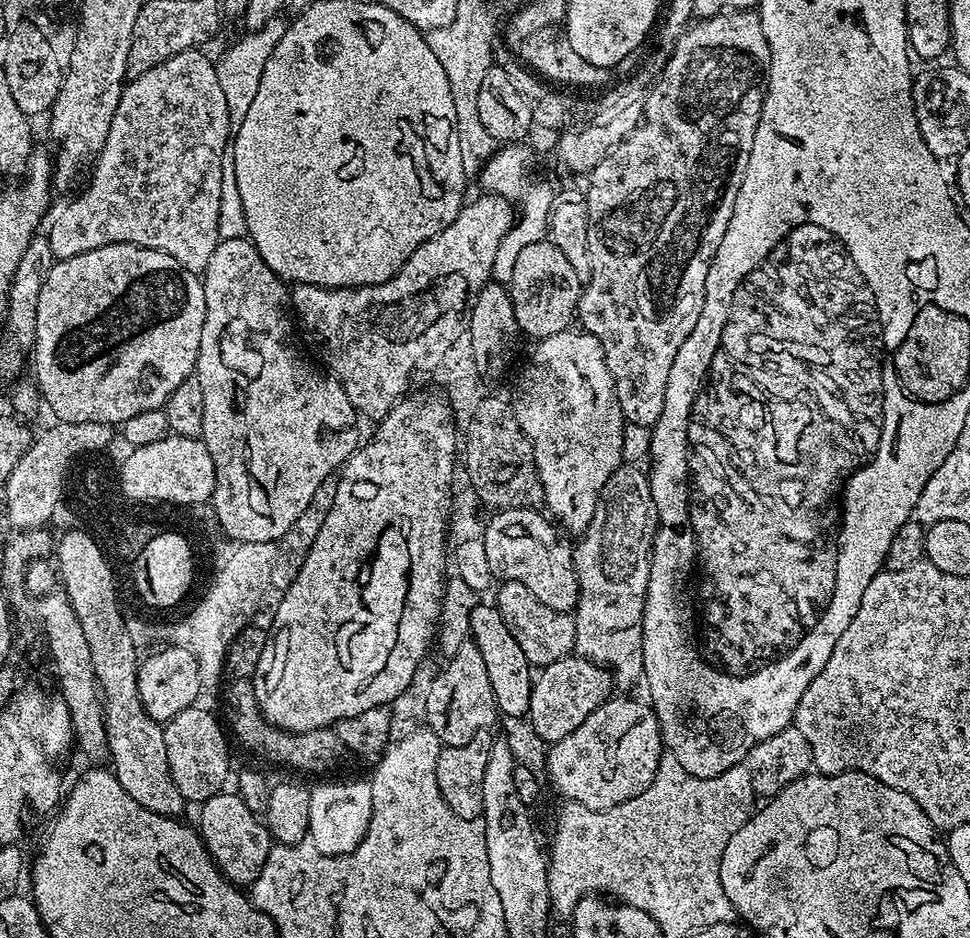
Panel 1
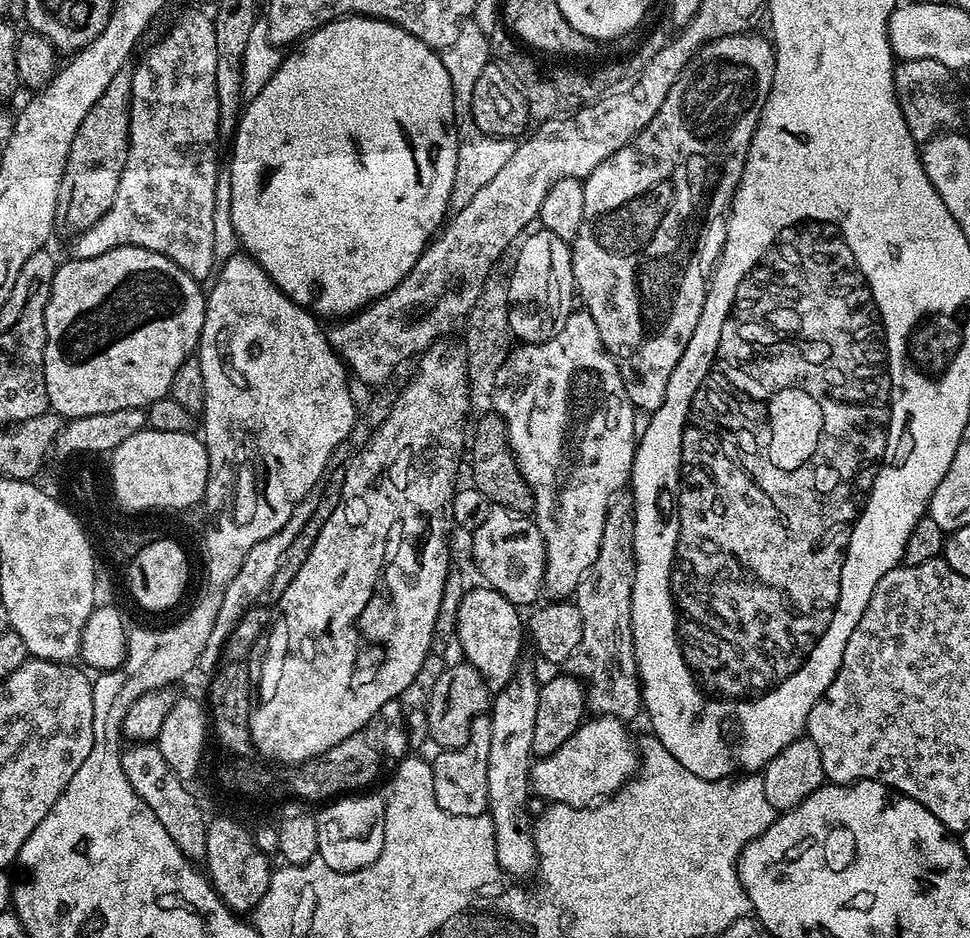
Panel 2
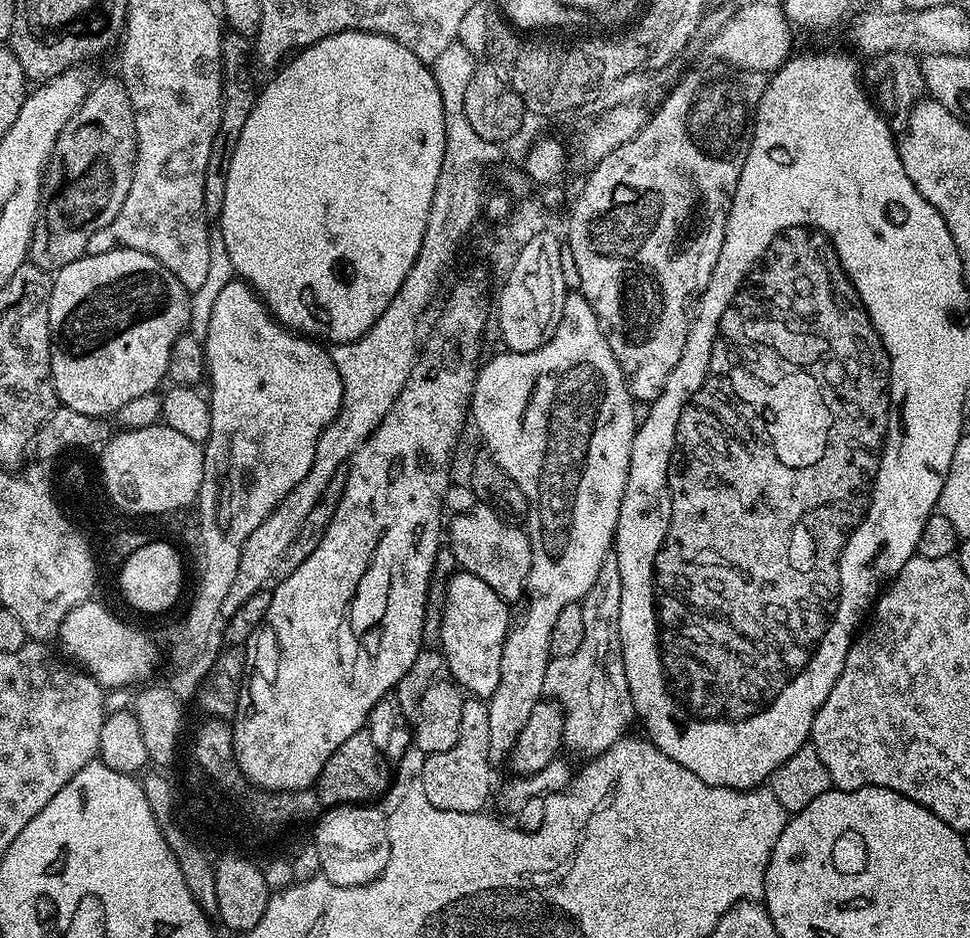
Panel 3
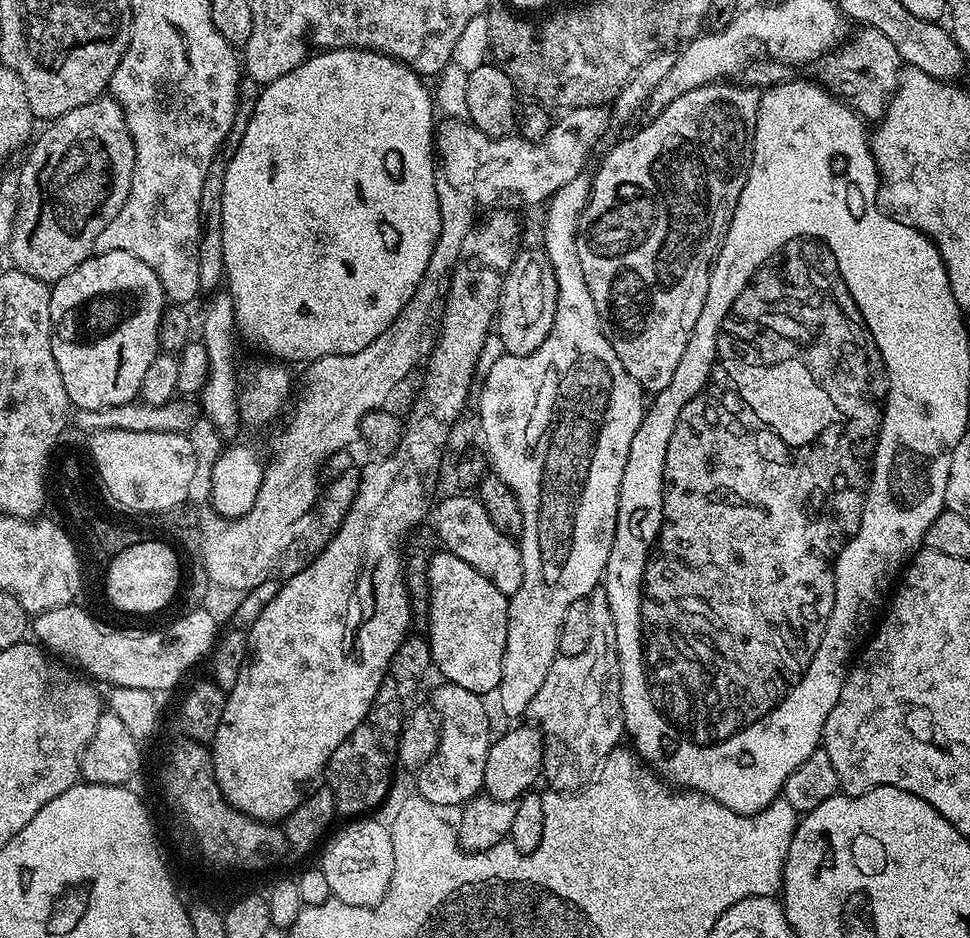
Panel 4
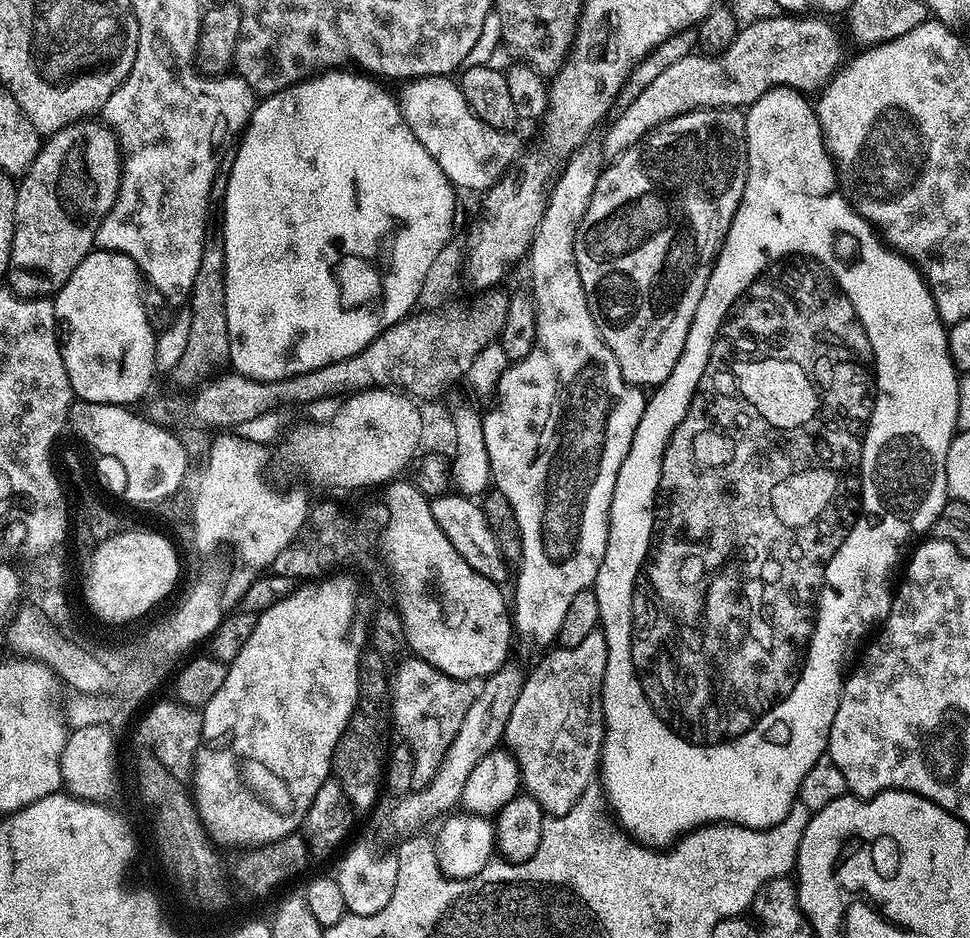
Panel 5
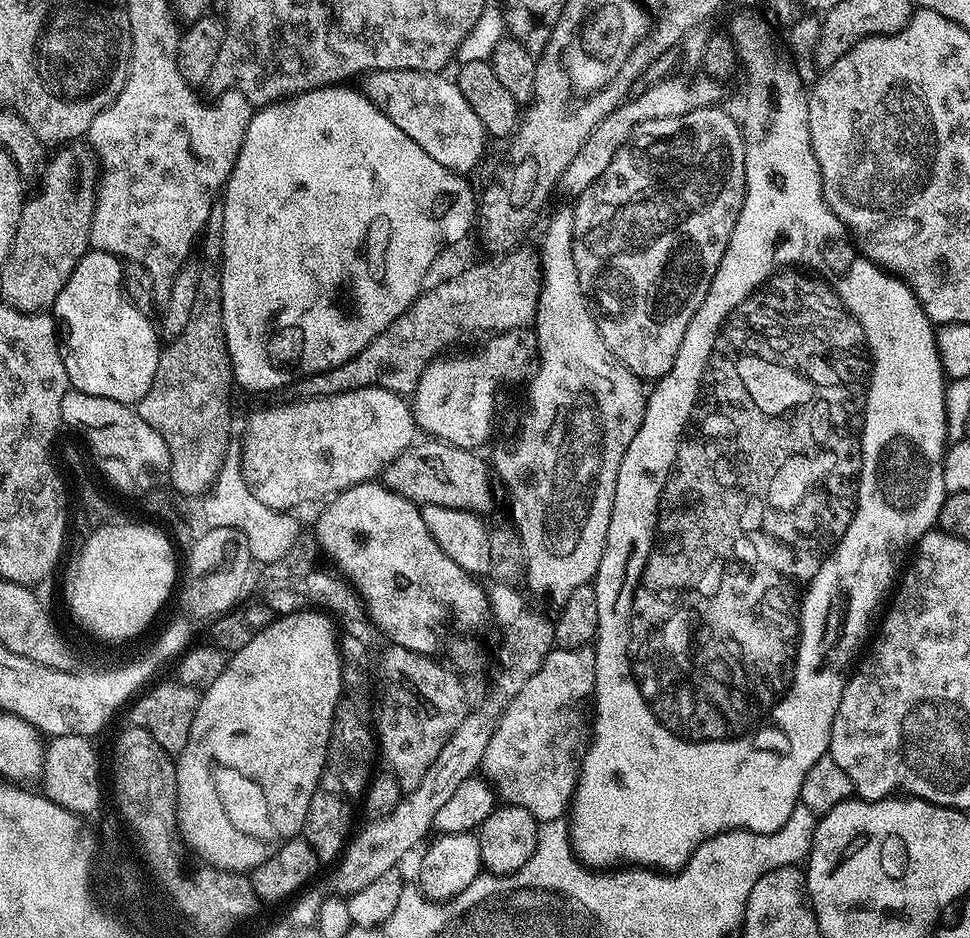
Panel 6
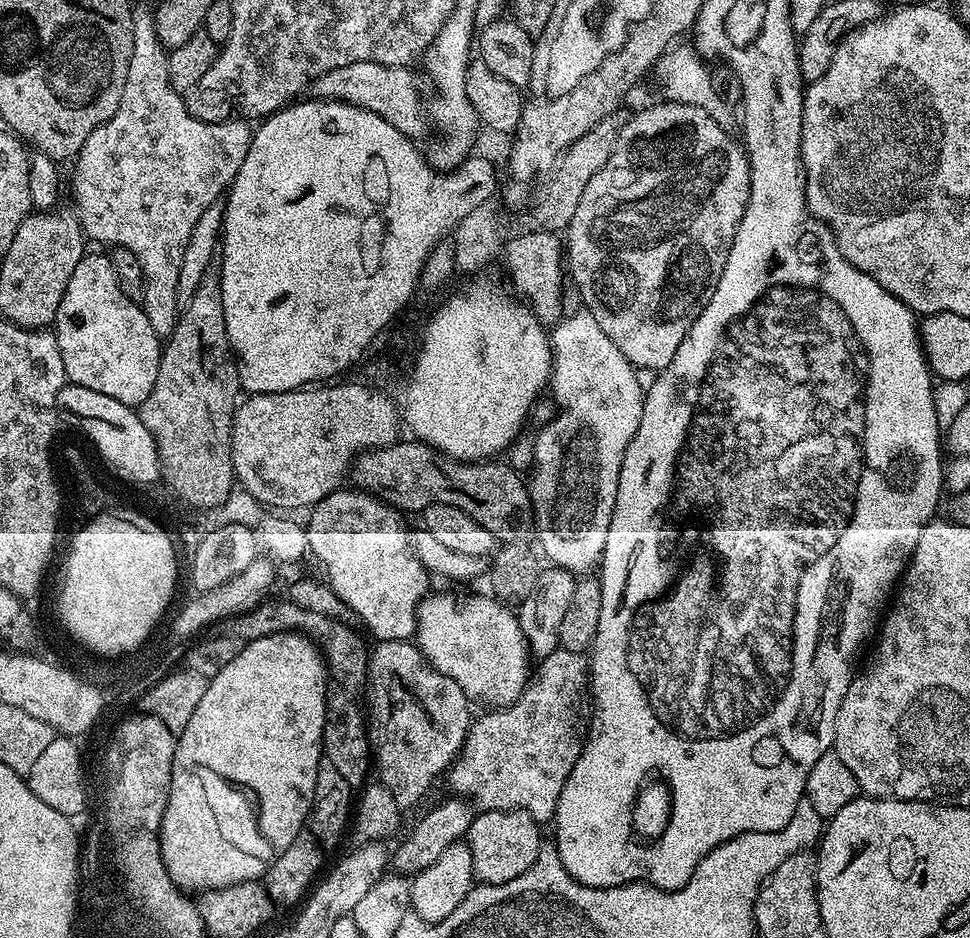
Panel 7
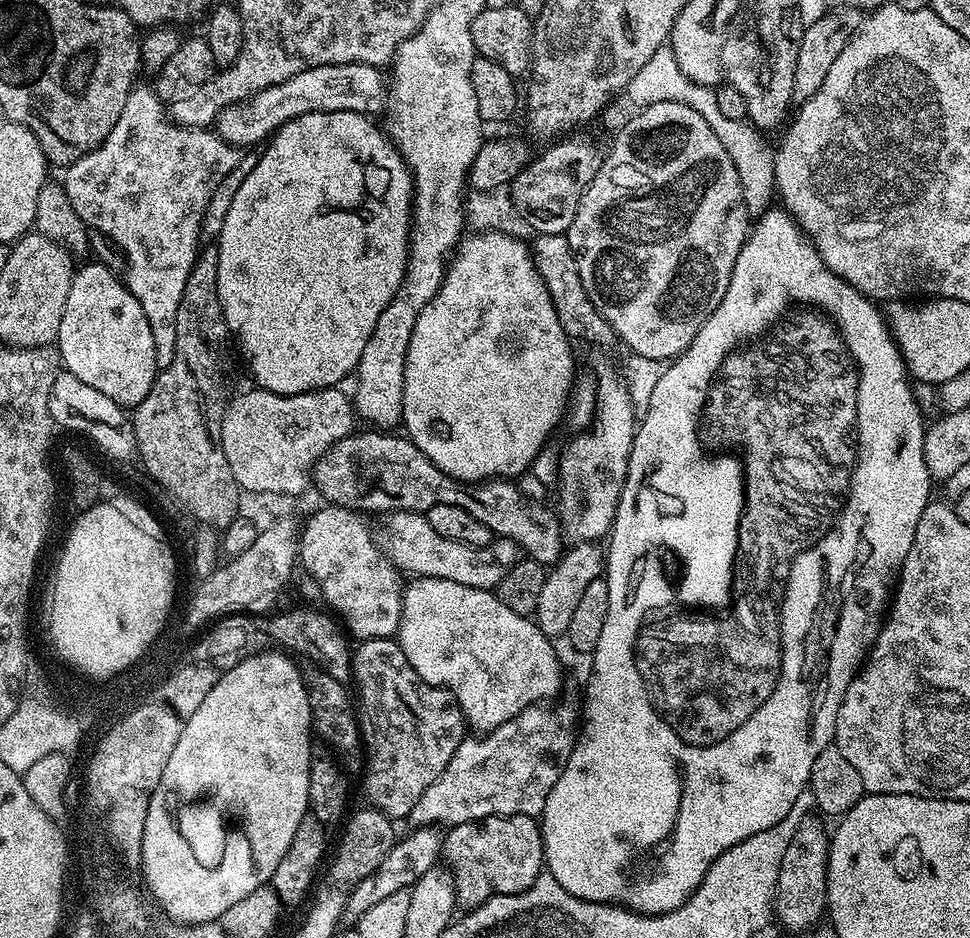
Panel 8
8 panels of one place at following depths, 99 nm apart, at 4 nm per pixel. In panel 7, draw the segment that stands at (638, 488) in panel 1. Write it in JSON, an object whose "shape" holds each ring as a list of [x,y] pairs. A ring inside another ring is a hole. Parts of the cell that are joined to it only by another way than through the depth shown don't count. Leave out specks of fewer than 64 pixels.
{"shape":[[[557,647],[556,651],[543,657],[539,661],[540,669],[535,669],[534,675],[529,679],[524,688],[524,693],[509,704],[506,708],[499,710],[488,710],[485,716],[480,716],[471,721],[468,726],[468,737],[464,739],[464,747],[459,756],[456,757],[450,771],[447,773],[446,781],[453,788],[455,795],[467,798],[477,809],[486,812],[509,812],[515,808],[526,810],[538,822],[551,821],[556,814],[558,798],[562,794],[562,786],[566,786],[566,778],[570,778],[570,770],[574,770],[574,762],[578,762],[580,752],[584,748],[584,741],[588,725],[590,723],[590,660],[585,653],[571,652],[565,648]]]}

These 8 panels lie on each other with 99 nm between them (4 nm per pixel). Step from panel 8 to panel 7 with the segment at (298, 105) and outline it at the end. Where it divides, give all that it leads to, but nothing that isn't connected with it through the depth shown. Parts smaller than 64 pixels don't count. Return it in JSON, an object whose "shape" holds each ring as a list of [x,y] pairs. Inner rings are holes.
{"shape":[[[350,62],[350,66],[338,66],[338,70],[330,70],[313,80],[310,92],[313,97],[321,100],[340,100],[343,104],[353,104],[370,114],[378,114],[378,118],[390,122],[390,126],[394,126],[394,130],[398,130],[403,136],[416,138],[424,128],[424,120],[426,124],[426,104],[420,101],[416,80],[408,71],[407,67],[395,68],[374,62]]]}

